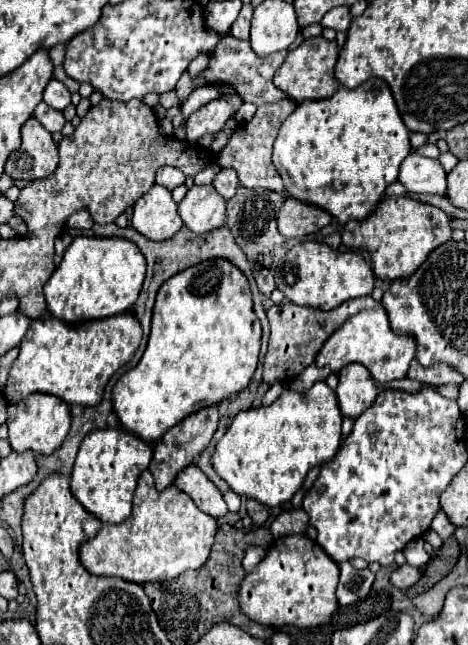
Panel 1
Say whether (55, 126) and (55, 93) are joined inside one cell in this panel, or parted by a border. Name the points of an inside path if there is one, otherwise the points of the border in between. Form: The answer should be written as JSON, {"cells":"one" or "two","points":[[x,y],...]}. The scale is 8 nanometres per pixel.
{"cells":"two","points":[[43,101],[46,102],[48,106],[51,106],[56,110],[63,111]]}

